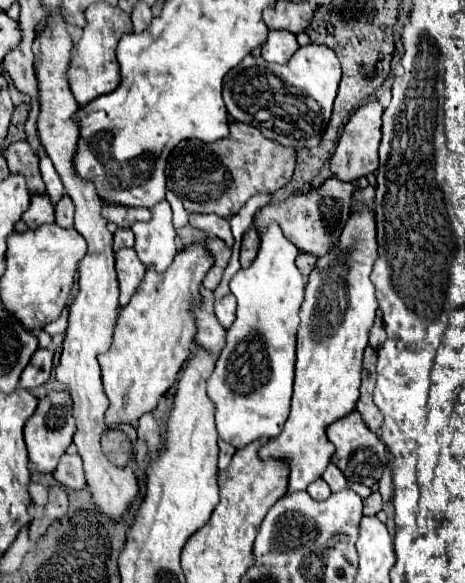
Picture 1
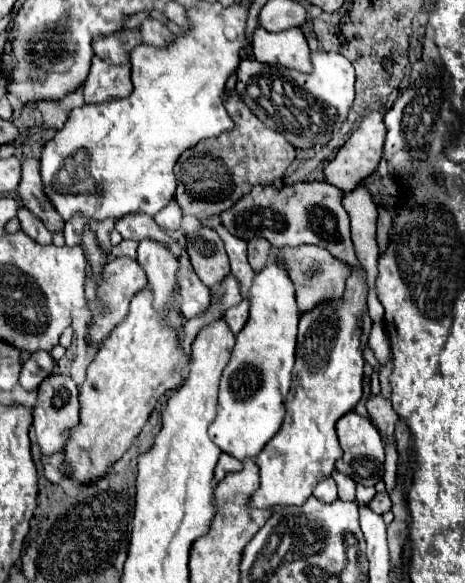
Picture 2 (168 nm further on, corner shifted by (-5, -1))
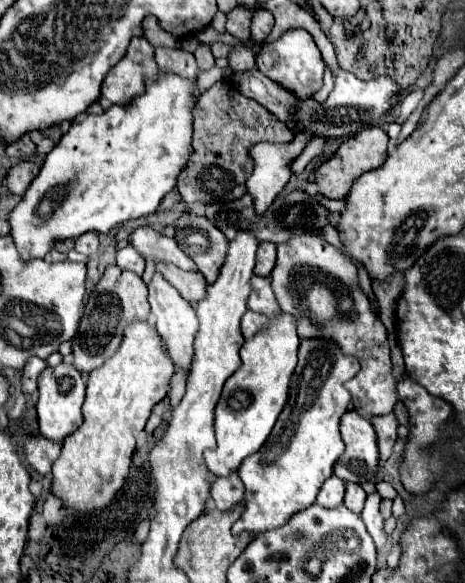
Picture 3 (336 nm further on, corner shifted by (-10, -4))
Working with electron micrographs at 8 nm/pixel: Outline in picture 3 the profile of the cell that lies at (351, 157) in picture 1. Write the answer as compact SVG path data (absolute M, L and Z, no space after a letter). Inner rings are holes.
M380 127L364 129L358 135L346 139L338 147L338 151L316 169L316 185L318 185L320 195L324 195L326 199L344 199L348 195L350 187L352 187L352 181L358 175L362 175L366 171L372 171L372 169L376 169L384 163L386 145L388 145L388 135Z

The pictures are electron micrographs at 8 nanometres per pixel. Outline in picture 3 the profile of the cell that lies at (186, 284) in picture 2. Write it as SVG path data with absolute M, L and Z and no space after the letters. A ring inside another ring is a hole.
M156 263L156 271L168 279L168 283L172 283L192 305L196 305L206 293L206 279L200 273L182 271L172 263Z

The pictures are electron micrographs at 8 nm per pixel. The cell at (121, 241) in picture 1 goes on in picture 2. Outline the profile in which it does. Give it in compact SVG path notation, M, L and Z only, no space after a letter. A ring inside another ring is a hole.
M123 240L121 244L113 246L111 248L111 256L117 258L117 256L129 256L129 258L135 258L135 252L137 252L137 244L135 240Z

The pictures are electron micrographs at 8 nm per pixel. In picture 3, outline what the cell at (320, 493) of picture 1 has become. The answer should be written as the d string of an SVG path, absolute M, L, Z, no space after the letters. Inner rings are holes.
M332 475L330 479L324 481L324 485L322 485L320 493L318 493L316 503L322 505L322 507L326 507L326 509L334 509L334 507L343 504L344 493L346 493L344 481L336 477L336 475Z

